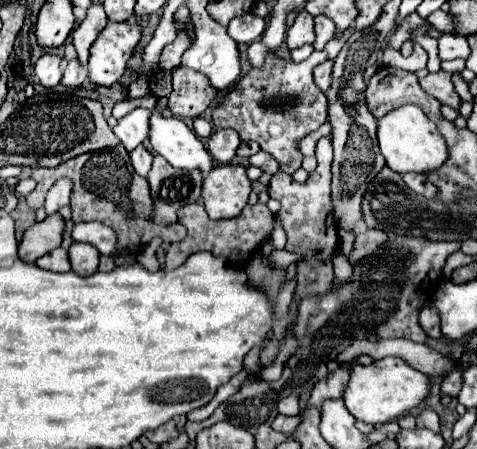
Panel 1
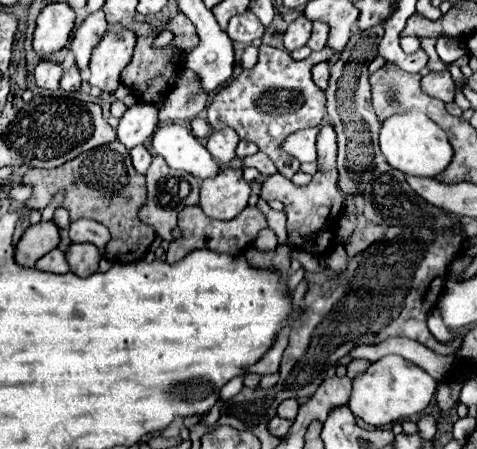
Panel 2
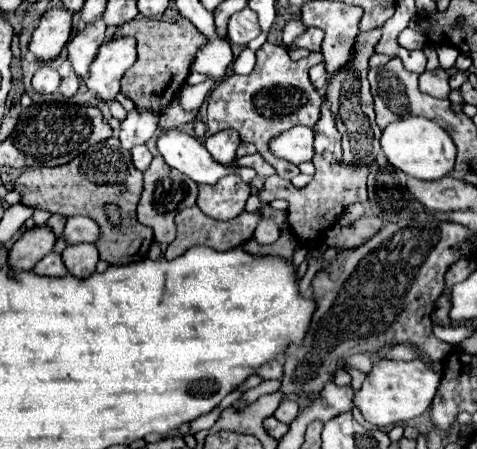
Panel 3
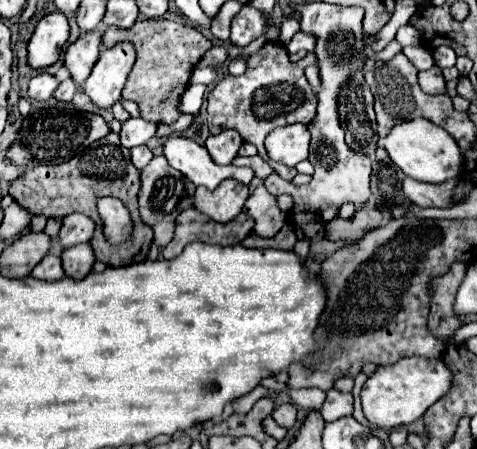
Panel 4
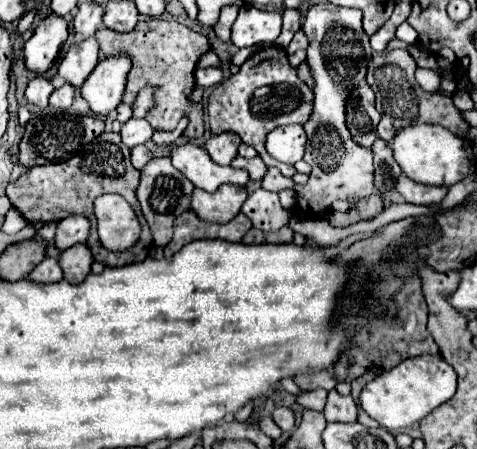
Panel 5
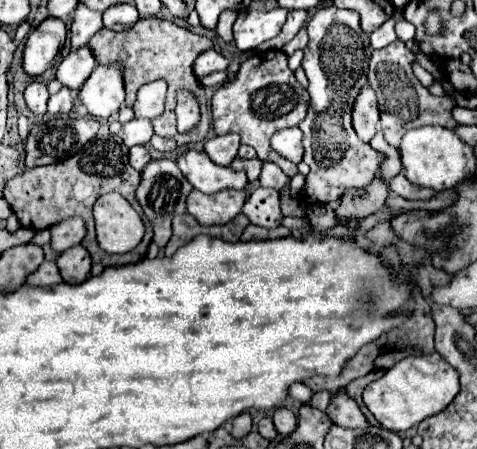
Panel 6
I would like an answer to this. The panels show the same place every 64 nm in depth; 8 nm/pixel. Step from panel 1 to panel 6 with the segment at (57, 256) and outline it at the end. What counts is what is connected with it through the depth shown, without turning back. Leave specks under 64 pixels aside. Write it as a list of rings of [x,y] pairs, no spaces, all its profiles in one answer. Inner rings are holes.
[[[48,260],[42,262],[38,266],[38,270],[32,272],[26,280],[26,284],[30,284],[30,286],[54,286],[54,284],[60,284],[60,282],[62,282],[62,276],[60,276],[56,264],[48,262]]]

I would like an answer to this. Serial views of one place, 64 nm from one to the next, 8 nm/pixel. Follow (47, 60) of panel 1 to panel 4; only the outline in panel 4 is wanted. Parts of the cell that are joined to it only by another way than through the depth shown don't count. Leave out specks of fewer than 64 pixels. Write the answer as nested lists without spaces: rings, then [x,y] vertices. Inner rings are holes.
[[[40,72],[38,76],[34,76],[30,80],[30,88],[28,88],[28,96],[36,98],[36,100],[48,100],[54,94],[54,88],[58,86],[56,76],[48,74],[48,72]]]

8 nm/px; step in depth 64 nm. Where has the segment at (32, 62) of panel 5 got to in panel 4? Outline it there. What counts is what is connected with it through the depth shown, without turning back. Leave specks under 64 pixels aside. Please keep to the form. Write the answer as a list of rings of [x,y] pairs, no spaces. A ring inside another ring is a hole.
[[[52,12],[46,14],[30,42],[28,42],[28,64],[36,70],[48,68],[50,64],[54,64],[60,58],[62,46],[68,42],[70,36],[70,26],[68,26],[68,18],[64,12]]]

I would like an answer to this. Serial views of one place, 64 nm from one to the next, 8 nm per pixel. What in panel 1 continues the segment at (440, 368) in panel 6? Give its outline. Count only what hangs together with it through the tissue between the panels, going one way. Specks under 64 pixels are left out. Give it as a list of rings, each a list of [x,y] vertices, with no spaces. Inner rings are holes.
[[[382,358],[368,366],[364,364],[352,366],[352,374],[346,384],[342,400],[348,412],[356,420],[368,422],[372,426],[380,426],[408,414],[408,410],[416,408],[428,396],[428,390],[430,390],[430,384],[426,374],[414,370],[400,358]]]

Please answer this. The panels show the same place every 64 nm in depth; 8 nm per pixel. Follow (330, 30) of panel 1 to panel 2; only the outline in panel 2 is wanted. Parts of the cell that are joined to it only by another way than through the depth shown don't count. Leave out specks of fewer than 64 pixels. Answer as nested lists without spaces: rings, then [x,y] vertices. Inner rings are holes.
[[[314,22],[314,28],[312,28],[312,36],[308,40],[308,46],[312,50],[322,50],[326,46],[326,40],[328,40],[328,24]]]

